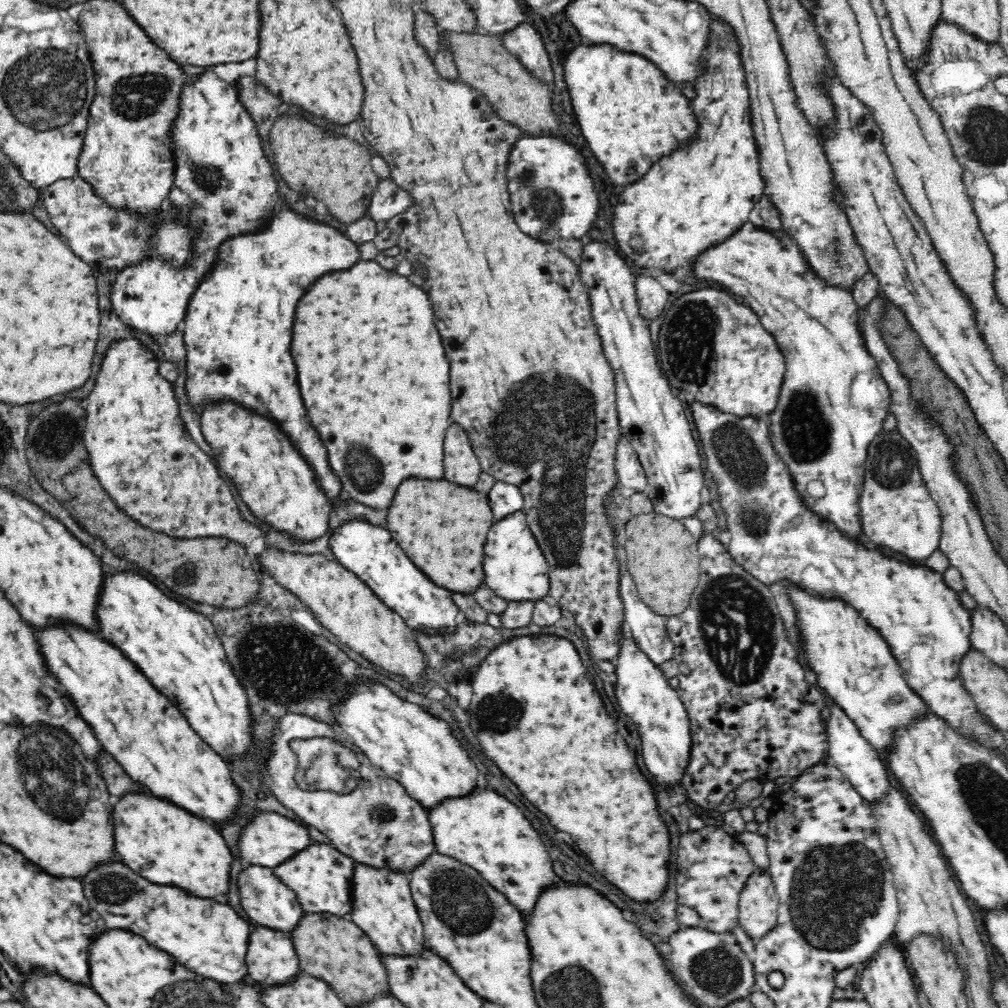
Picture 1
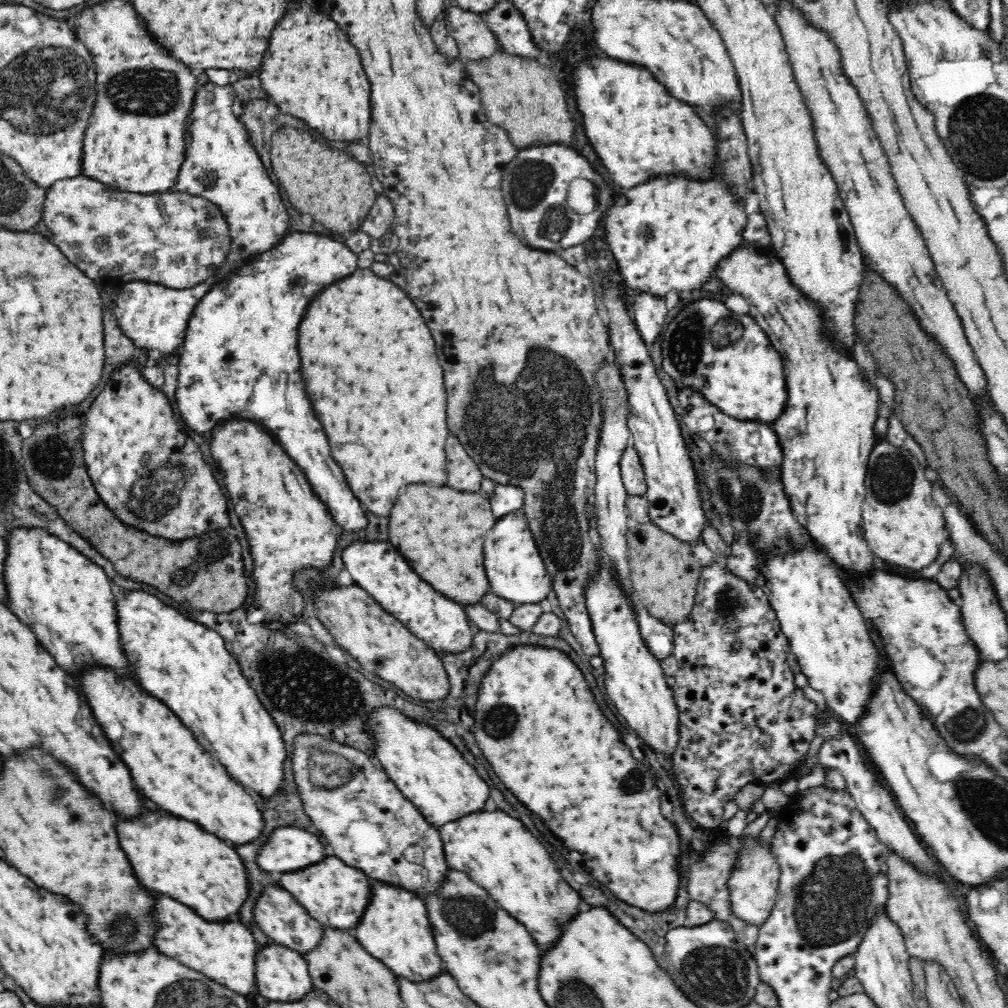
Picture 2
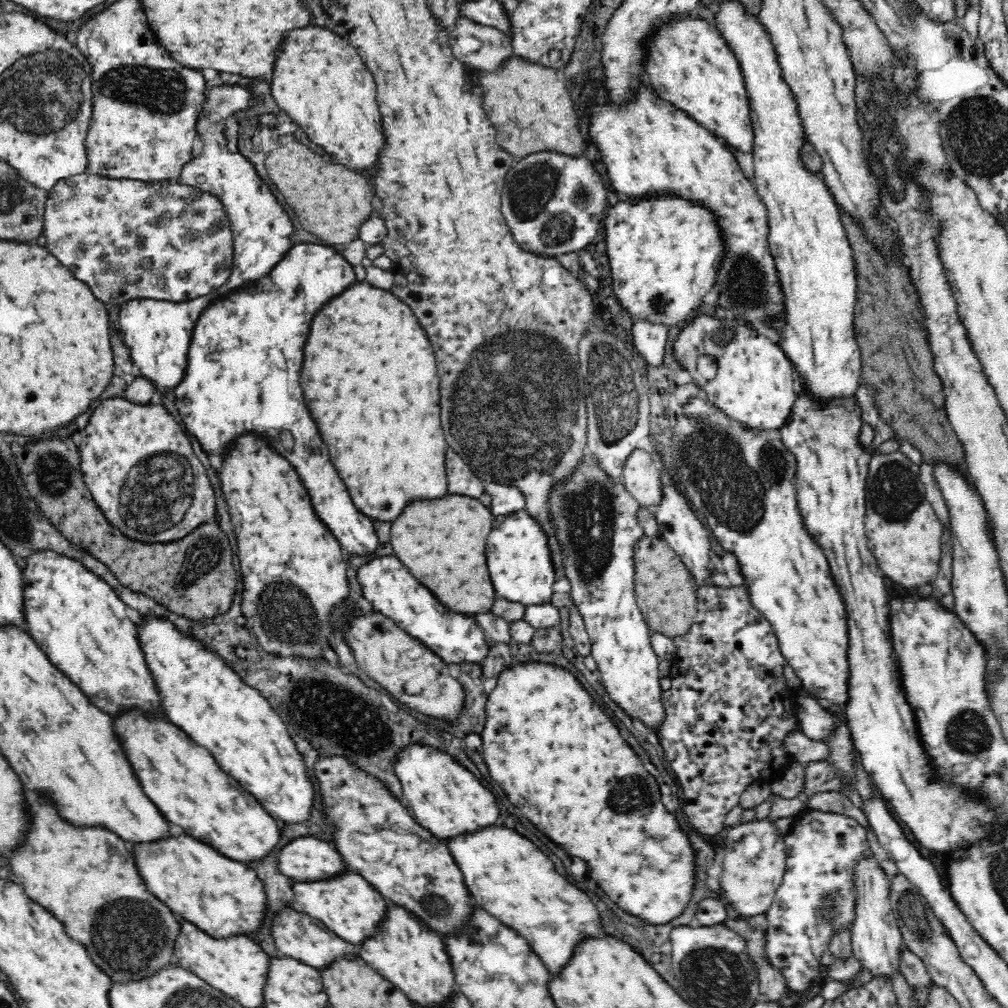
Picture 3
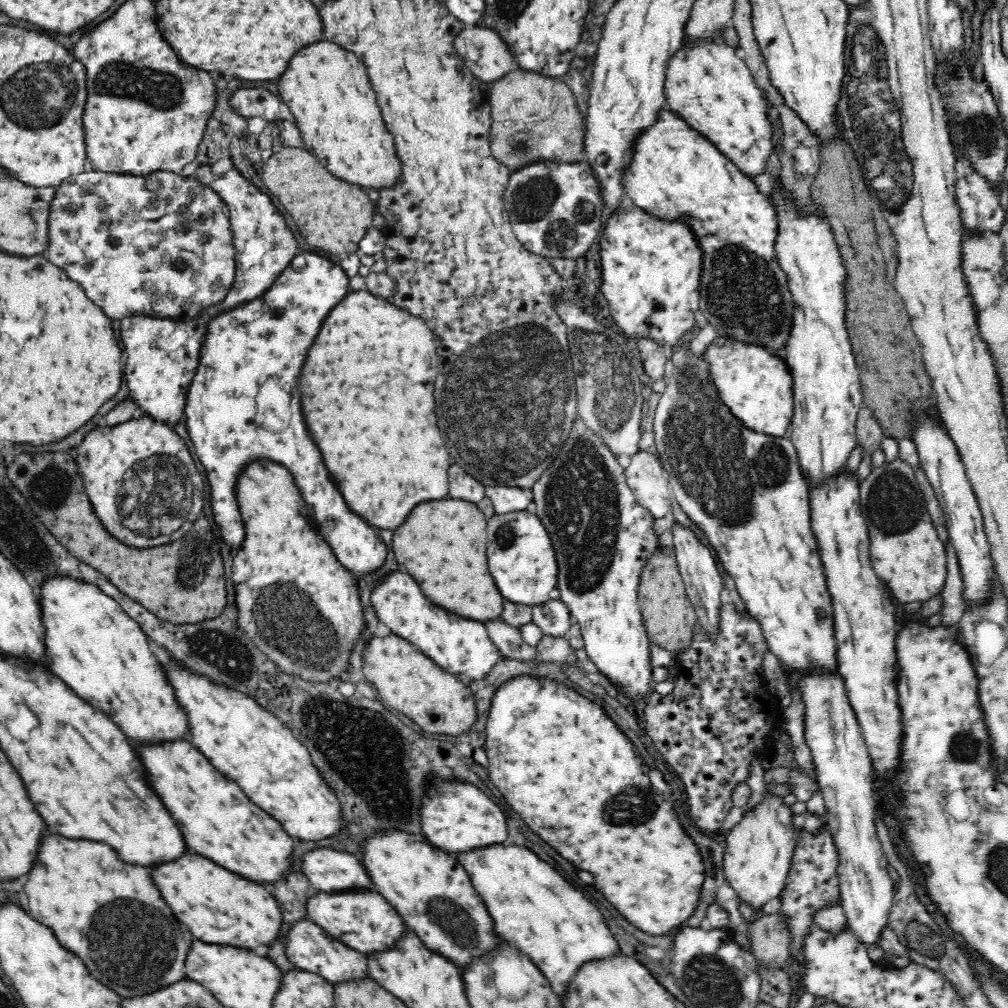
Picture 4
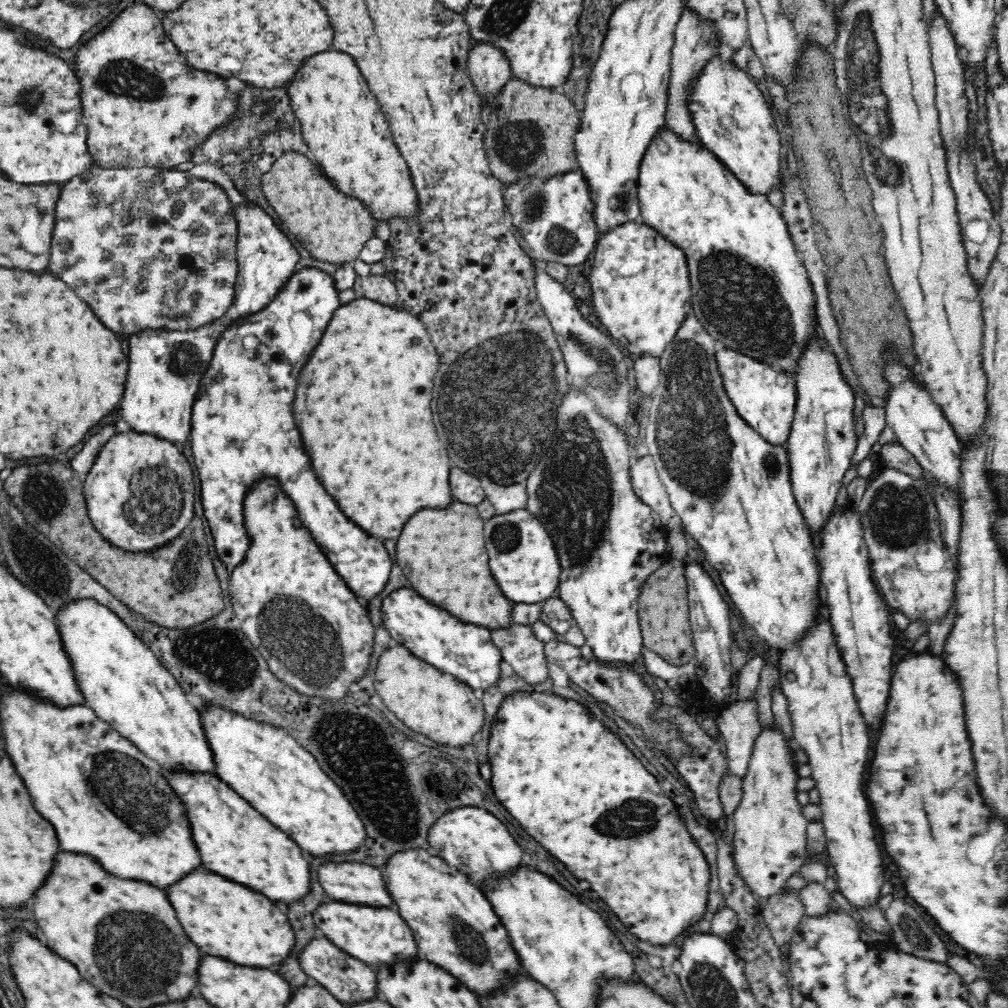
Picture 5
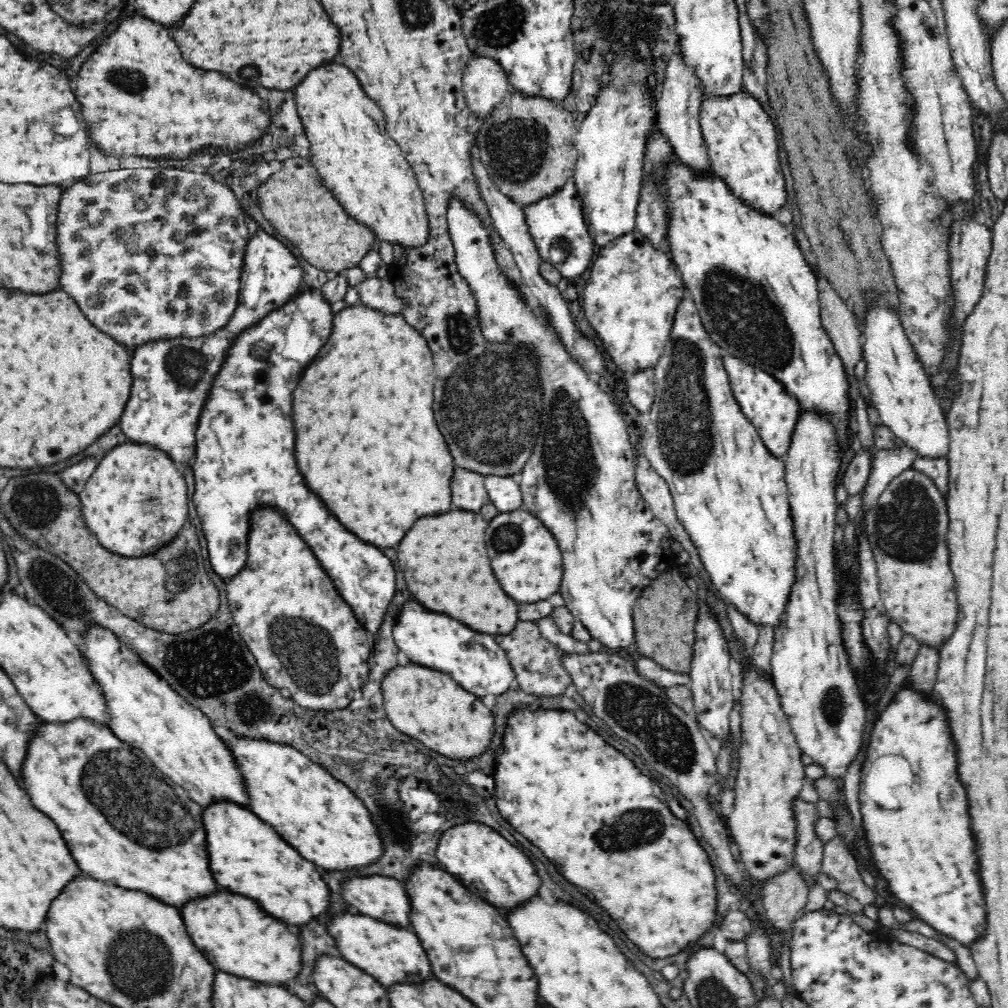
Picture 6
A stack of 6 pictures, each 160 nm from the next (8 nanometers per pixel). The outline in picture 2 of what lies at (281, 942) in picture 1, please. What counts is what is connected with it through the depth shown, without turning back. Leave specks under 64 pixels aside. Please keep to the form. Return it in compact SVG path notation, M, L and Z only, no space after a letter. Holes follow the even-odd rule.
M268 941L257 946L255 959L255 986L256 992L270 1001L285 1001L286 999L299 999L305 992L313 987L306 961L302 954L291 947Z

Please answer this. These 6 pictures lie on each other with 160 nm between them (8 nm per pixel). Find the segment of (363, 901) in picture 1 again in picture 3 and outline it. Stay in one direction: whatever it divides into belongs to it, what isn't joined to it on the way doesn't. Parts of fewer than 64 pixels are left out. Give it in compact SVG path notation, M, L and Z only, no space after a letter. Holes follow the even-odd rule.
M387 900L384 916L377 922L373 933L358 944L358 952L374 970L400 988L408 999L420 1005L438 1007L456 989L443 937L428 926L423 918L392 900Z

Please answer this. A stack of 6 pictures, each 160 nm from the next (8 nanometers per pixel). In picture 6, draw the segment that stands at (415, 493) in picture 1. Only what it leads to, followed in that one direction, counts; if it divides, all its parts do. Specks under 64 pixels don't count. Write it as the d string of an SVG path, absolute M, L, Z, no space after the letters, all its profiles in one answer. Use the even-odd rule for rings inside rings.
M450 510L438 516L422 516L398 544L398 564L408 588L426 608L444 612L466 626L486 634L506 635L519 621L516 602L496 582L484 546L486 520L472 510Z

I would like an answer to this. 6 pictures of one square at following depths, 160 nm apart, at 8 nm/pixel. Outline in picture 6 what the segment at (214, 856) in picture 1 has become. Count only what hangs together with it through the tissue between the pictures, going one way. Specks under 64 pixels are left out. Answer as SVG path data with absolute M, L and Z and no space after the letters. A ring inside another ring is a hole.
M218 888L212 894L184 902L180 912L192 942L214 968L276 985L284 985L300 968L300 939L290 932L286 922L268 914L254 898Z

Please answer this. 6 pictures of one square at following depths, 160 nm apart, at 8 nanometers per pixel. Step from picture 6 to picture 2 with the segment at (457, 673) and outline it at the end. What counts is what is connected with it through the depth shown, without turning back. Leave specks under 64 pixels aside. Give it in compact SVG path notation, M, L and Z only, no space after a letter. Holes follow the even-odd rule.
M354 540L344 548L342 562L346 566L345 569L352 575L354 583L366 589L384 609L392 613L417 638L430 640L432 644L430 648L436 650L436 653L466 652L471 647L475 629L467 619L463 605L454 602L451 598L446 598L444 594L436 592L428 582L424 582L412 570L412 566L398 554L398 550L392 546L392 542L388 542L388 540L374 540L374 542L372 540Z

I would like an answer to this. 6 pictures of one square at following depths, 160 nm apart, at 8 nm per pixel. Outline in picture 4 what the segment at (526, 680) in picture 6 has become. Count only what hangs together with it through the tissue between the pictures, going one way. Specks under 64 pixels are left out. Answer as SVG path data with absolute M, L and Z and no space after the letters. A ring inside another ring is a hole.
M500 618L486 620L486 631L491 642L498 647L499 653L515 660L534 660L537 649L528 647L520 635L519 628L509 626Z

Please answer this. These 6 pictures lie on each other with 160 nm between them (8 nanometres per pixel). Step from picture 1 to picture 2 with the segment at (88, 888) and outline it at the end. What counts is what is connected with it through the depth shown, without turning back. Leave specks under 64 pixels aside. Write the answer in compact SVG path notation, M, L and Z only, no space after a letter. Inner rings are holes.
M152 890L152 922L154 934L152 944L160 948L166 956L180 960L184 966L200 972L208 978L243 994L256 992L255 959L257 951L256 937L242 921L228 919L228 922L210 922L196 914L194 908L174 900L168 894L160 894Z

